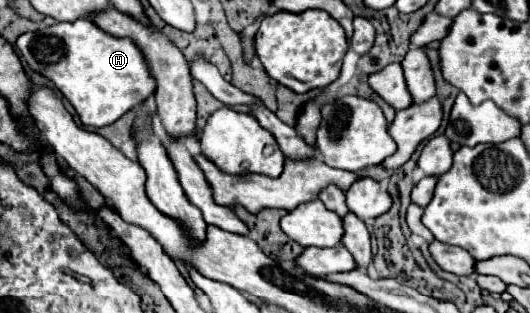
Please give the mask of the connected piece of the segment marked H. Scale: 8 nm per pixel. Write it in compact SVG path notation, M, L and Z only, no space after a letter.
M86 18L22 34L16 46L30 68L52 80L56 90L68 98L84 126L108 126L156 90L156 78L142 50L130 38L110 36Z

